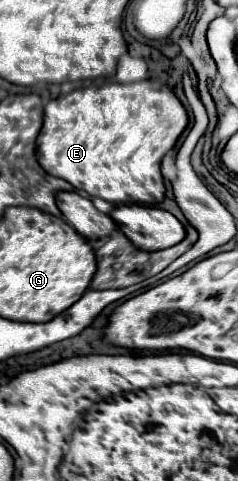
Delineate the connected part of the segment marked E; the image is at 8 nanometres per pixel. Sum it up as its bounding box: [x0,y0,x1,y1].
[37,80,187,204]

